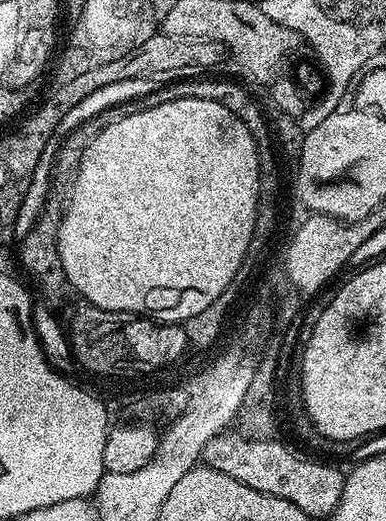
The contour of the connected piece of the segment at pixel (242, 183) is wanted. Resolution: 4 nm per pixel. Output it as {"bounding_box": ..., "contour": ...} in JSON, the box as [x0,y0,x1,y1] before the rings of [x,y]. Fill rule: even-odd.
{"bounding_box":[58,98,260,322],"contour":[[[180,98],[179,100],[170,100],[164,105],[155,106],[152,110],[145,110],[139,113],[121,118],[118,122],[112,122],[100,130],[100,134],[96,134],[96,138],[88,146],[88,150],[82,155],[82,161],[78,167],[78,173],[74,175],[70,184],[70,201],[66,203],[66,213],[60,222],[60,234],[58,235],[58,261],[62,263],[62,269],[66,275],[66,280],[72,282],[72,286],[76,286],[76,290],[88,302],[92,302],[96,306],[100,306],[104,310],[110,312],[120,312],[123,314],[141,314],[151,320],[159,322],[175,322],[174,320],[183,320],[189,322],[193,315],[199,314],[200,311],[207,309],[216,301],[216,298],[223,294],[225,288],[236,278],[236,272],[240,270],[241,264],[248,254],[249,243],[252,242],[254,227],[256,226],[257,216],[260,211],[258,205],[258,188],[260,192],[260,173],[258,171],[258,147],[252,138],[252,134],[248,130],[248,126],[244,126],[244,122],[236,114],[232,114],[232,110],[228,110],[224,106],[220,106],[220,102],[212,102],[204,98]]]}

